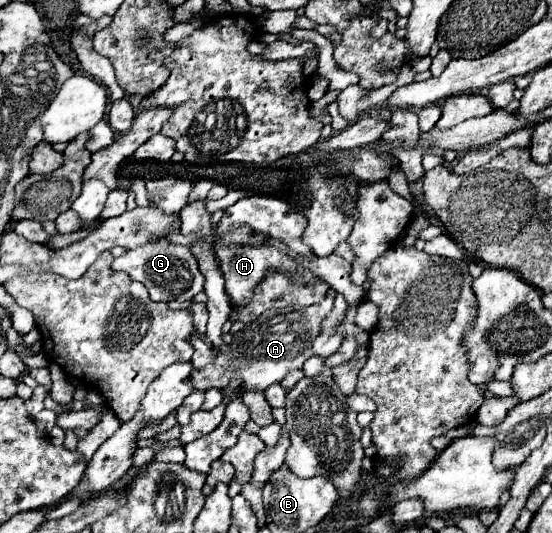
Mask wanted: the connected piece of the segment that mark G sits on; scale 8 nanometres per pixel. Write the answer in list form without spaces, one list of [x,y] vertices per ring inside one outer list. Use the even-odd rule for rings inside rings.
[[[166,239],[146,243],[134,251],[126,251],[126,255],[114,259],[112,269],[124,271],[132,279],[140,281],[148,289],[152,301],[166,301],[166,303],[174,299],[186,301],[186,299],[192,299],[196,293],[200,293],[204,285],[204,277],[198,269],[194,255],[190,253],[190,247],[174,245],[172,241],[166,241]]]

